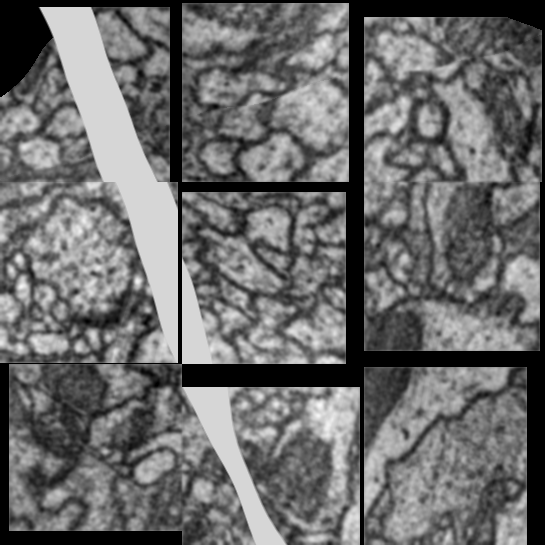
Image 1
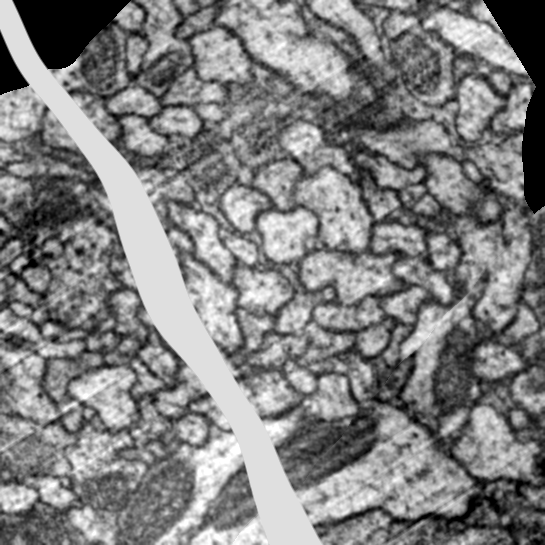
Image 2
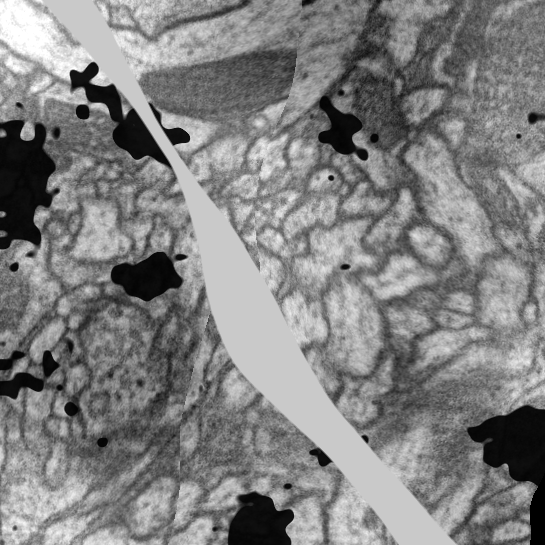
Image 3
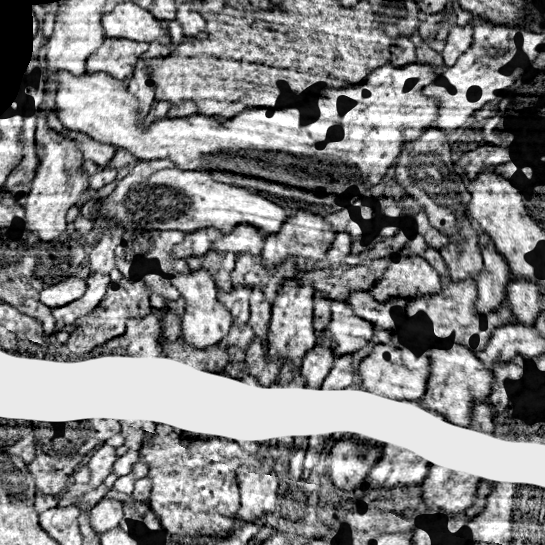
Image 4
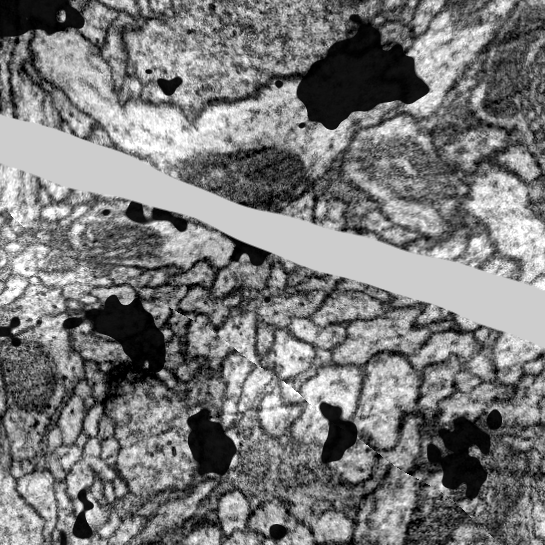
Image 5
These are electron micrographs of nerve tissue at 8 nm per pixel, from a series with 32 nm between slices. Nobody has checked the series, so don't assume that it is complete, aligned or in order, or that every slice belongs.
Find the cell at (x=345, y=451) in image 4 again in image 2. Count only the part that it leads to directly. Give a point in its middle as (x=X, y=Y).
(x=240, y=205)

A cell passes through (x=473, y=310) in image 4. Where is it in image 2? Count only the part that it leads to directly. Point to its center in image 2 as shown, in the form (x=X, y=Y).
(x=352, y=279)

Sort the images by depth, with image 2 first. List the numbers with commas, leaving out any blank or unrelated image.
2, 3, 1, 5, 4

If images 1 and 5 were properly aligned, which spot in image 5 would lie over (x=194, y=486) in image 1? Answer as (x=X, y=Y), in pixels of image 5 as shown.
(x=23, y=269)

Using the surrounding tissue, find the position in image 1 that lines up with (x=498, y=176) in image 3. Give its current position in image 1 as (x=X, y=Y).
(x=519, y=113)

